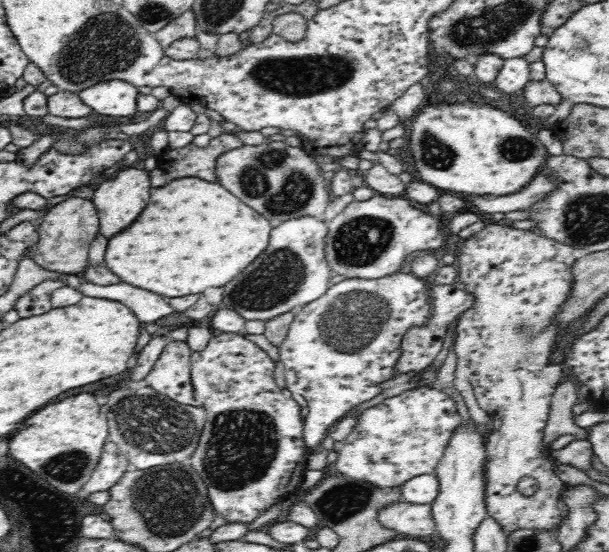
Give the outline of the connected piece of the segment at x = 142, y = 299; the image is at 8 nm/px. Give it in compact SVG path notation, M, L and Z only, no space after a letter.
M83 281L76 289L82 292L83 296L110 299L110 301L120 301L126 307L134 311L134 315L142 323L151 323L160 320L176 312L170 303L166 303L164 297L136 289L126 283L116 283L116 285L96 285L94 283Z

